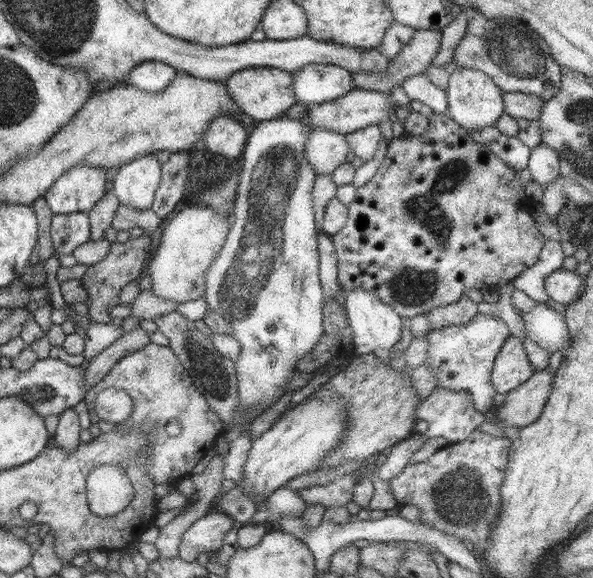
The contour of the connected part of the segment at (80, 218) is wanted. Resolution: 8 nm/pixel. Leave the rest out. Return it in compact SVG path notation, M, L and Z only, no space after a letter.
M88 213L54 214L50 238L56 248L56 258L59 255L71 255L80 244L91 240Z

